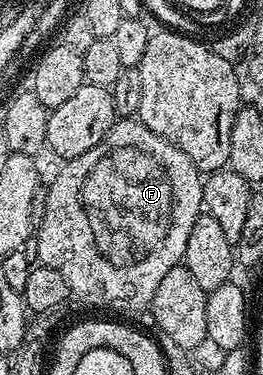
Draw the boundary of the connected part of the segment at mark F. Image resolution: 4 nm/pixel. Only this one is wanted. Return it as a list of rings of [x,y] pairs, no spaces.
[[[121,119],[109,129],[105,140],[91,147],[91,151],[83,151],[83,155],[70,157],[64,162],[65,165],[53,177],[53,182],[49,185],[49,194],[44,194],[43,208],[41,211],[41,223],[35,229],[35,243],[37,241],[36,260],[42,265],[51,267],[67,279],[67,287],[74,298],[86,301],[89,305],[102,305],[105,309],[114,309],[114,314],[137,313],[140,309],[148,310],[153,304],[153,296],[159,288],[159,283],[163,283],[163,275],[171,271],[171,267],[182,264],[187,251],[187,238],[191,236],[191,227],[195,227],[195,219],[203,212],[201,203],[201,183],[202,174],[193,166],[193,161],[179,151],[167,139],[155,135],[151,127],[147,127],[140,119]]]

